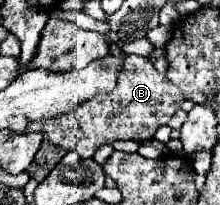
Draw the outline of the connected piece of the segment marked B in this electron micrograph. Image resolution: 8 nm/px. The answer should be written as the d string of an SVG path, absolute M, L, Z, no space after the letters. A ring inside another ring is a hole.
M126 55L122 73L118 77L118 87L110 95L96 95L90 101L78 105L78 109L64 113L62 117L52 117L46 121L34 121L26 127L26 133L40 131L50 137L54 145L62 149L76 151L82 159L92 159L94 151L102 145L132 139L132 141L146 141L152 139L160 125L166 125L170 117L180 109L184 97L176 85L172 85L162 73L158 73L148 57L140 55ZM118 97L118 103L114 103Z

